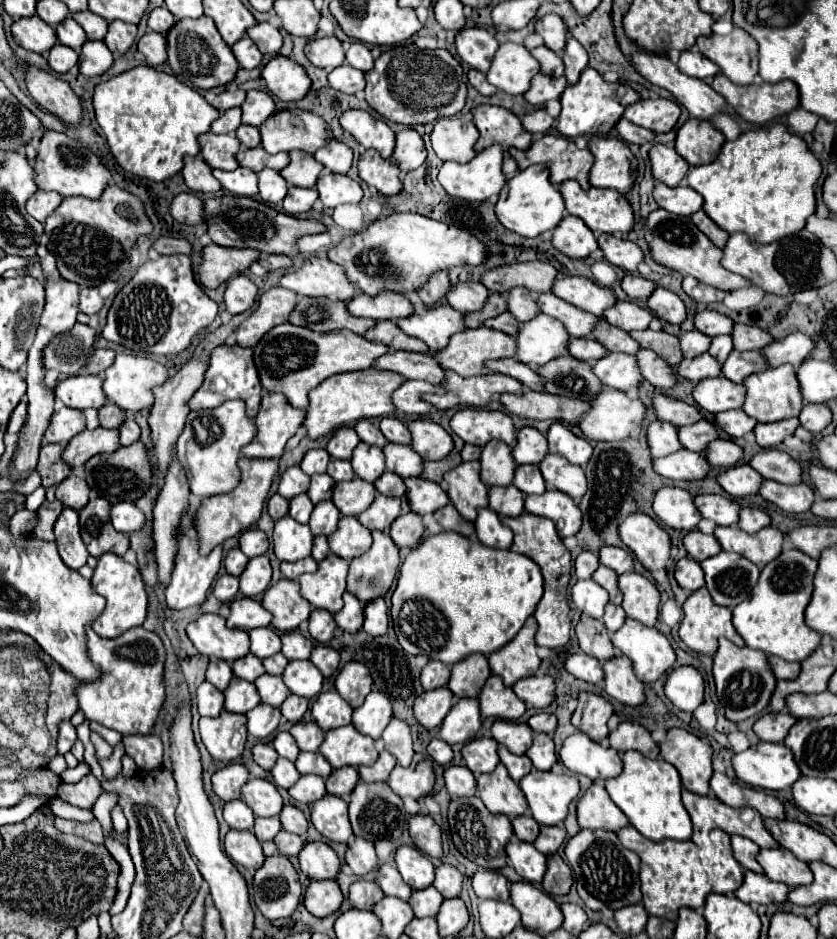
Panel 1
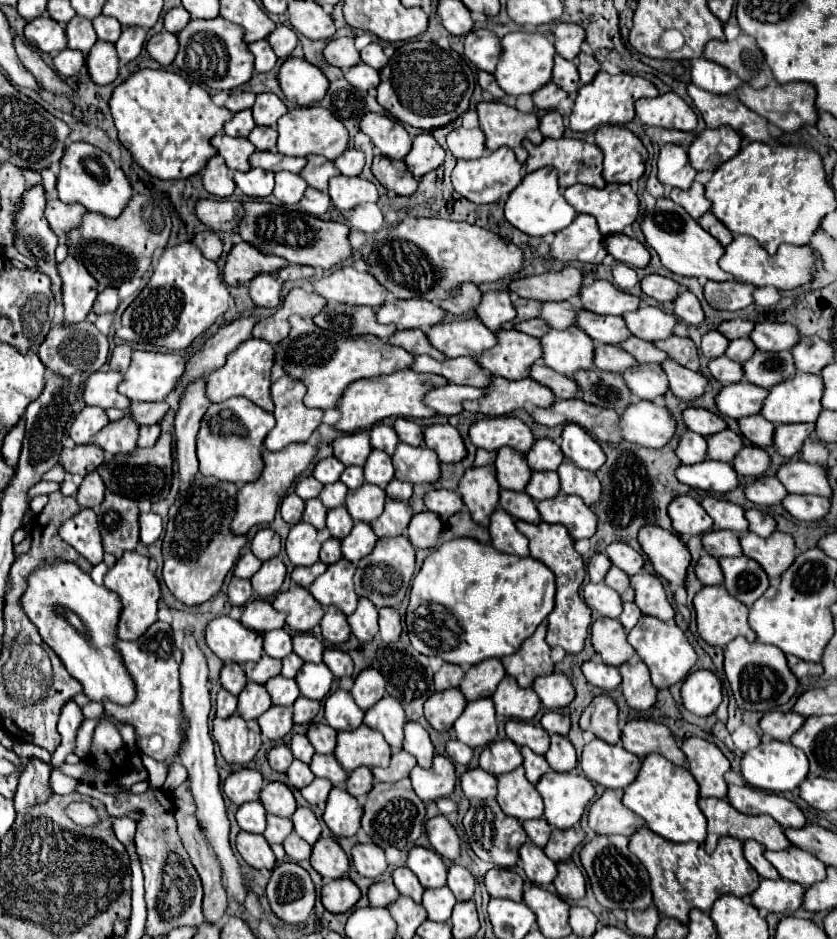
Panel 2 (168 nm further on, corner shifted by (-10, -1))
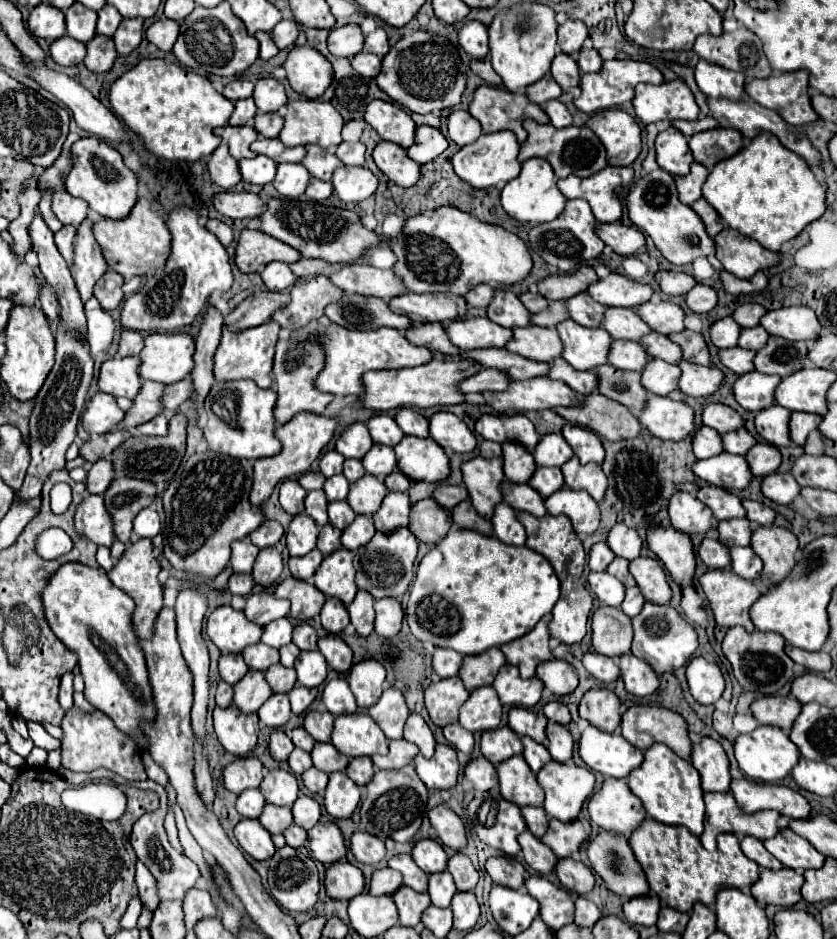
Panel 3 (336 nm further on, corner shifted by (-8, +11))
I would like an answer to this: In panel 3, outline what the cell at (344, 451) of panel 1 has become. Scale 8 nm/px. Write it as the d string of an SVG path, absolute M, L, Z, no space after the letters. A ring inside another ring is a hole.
M357 422L351 424L337 440L337 452L343 454L345 458L357 458L361 460L373 446L373 440L367 432L367 426Z

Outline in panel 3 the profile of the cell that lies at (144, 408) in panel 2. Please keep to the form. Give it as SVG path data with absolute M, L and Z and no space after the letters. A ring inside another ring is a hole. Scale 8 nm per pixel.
M183 378L181 382L175 382L175 384L169 384L165 388L165 394L163 394L163 406L167 410L167 414L171 416L183 402L191 400L193 398L193 382L187 378Z

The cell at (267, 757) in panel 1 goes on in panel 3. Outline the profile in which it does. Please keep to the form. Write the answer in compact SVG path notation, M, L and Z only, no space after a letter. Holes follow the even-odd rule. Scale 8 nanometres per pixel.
M273 730L269 740L269 750L275 760L287 760L289 754L295 750L295 744L289 740L289 736L283 730Z

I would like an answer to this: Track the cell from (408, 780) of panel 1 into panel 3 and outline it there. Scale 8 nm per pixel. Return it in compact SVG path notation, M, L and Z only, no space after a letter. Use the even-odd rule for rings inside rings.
M437 744L433 758L425 758L421 754L415 756L415 770L429 790L449 790L457 784L459 776L457 750Z

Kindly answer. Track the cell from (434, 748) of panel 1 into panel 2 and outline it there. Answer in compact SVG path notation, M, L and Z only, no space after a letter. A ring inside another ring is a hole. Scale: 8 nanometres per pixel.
M449 740L449 742L447 742L447 756L449 756L453 762L469 764L473 752L471 752L471 748L465 746L463 742L459 742L459 740Z

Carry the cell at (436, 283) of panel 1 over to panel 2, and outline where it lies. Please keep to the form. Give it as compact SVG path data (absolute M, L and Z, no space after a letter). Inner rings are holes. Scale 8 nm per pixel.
M461 284L459 292L447 300L441 300L439 306L449 314L461 316L461 314L471 312L479 304L479 300L481 300L481 292L475 284Z

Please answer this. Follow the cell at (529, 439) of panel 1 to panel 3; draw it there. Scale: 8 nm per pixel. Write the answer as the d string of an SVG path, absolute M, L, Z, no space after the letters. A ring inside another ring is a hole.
M547 434L539 440L533 456L539 466L557 466L559 468L573 456L573 450L569 448L569 444L565 442L565 438L561 434Z

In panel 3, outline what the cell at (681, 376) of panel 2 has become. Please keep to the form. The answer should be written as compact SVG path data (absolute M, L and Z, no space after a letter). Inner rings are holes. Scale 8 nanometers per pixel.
M683 360L679 362L679 368L683 370L679 390L693 398L707 398L715 394L725 378L725 374L715 366L699 366Z

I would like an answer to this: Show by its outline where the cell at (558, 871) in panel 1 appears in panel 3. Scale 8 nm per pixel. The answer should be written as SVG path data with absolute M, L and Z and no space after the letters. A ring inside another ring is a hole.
M563 858L557 862L555 866L555 872L559 876L559 882L569 890L569 892L575 892L575 894L587 894L593 890L595 886L595 876L593 872L579 860L573 860L573 858Z

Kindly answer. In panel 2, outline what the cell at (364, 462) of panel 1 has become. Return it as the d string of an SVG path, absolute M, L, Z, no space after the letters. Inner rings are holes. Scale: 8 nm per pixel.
M373 450L371 456L367 458L365 468L365 480L369 484L381 486L385 488L391 480L393 480L393 464L391 464L391 456L379 450Z

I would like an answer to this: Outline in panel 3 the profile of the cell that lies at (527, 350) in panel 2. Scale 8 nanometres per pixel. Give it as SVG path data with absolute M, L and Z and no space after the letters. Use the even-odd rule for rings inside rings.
M531 324L525 328L515 328L513 338L505 348L537 362L549 362L561 356L563 344L555 328L541 328Z

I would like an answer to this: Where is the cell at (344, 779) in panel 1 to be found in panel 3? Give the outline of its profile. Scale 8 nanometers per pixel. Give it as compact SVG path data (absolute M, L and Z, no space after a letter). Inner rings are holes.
M351 758L349 766L347 766L347 776L357 784L357 786L365 786L369 784L369 780L373 778L373 762L371 758Z

